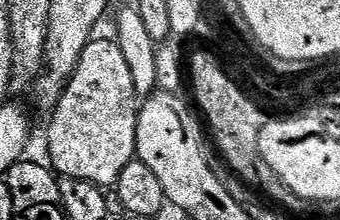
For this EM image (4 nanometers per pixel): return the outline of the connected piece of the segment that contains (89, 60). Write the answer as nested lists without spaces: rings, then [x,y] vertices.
[[[92,38],[85,46],[77,62],[75,72],[67,82],[67,89],[57,106],[50,113],[51,125],[47,128],[47,152],[51,155],[49,164],[59,176],[81,178],[100,186],[113,186],[121,178],[121,170],[136,159],[137,122],[141,99],[135,93],[132,71],[125,62],[121,46],[114,39]]]

